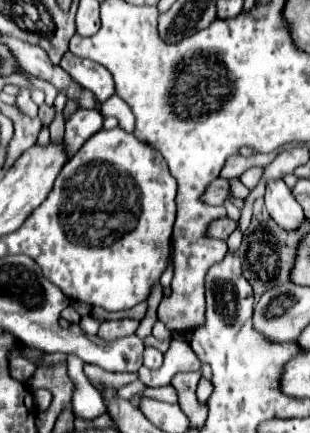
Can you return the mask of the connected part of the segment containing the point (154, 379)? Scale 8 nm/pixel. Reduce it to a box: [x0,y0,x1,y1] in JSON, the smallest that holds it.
[138,339,200,387]

